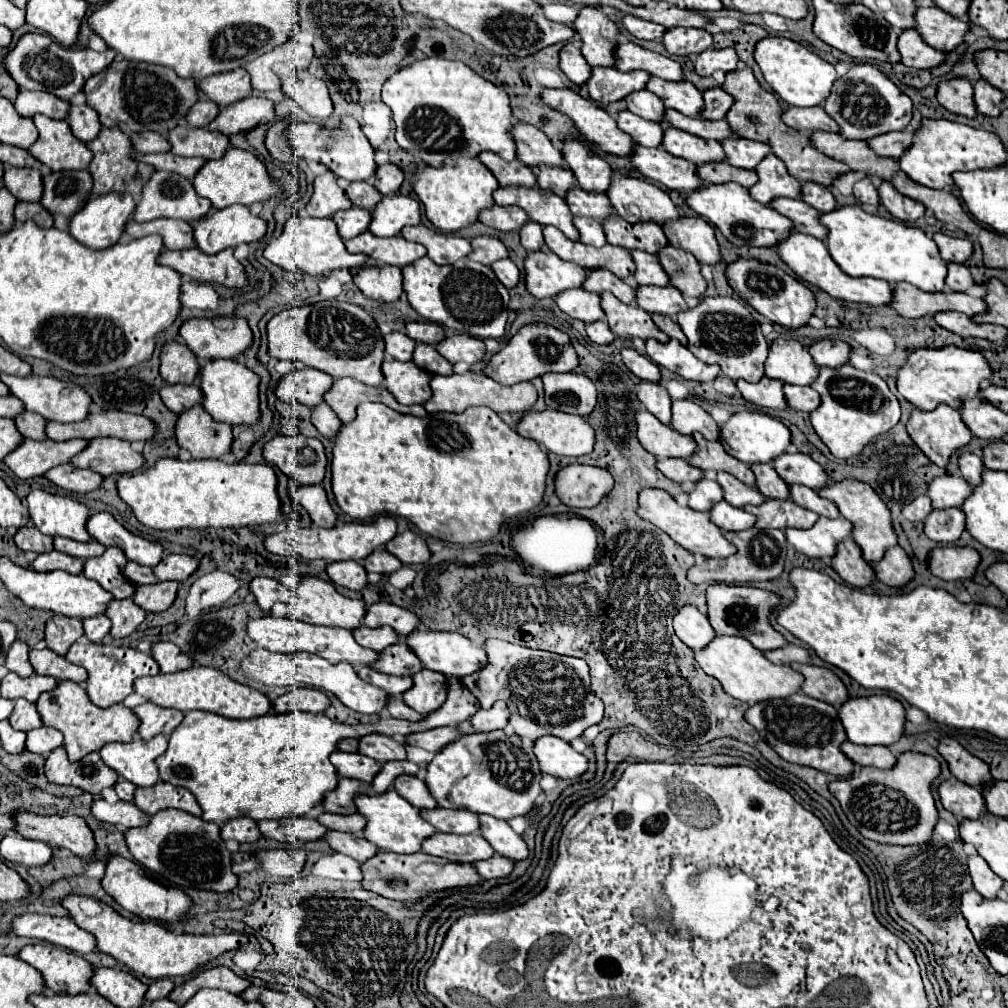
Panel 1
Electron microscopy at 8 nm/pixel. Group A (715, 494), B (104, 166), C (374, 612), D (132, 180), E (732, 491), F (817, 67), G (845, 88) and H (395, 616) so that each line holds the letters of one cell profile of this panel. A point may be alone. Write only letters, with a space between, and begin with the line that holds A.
A
B D
C H
E
F
G

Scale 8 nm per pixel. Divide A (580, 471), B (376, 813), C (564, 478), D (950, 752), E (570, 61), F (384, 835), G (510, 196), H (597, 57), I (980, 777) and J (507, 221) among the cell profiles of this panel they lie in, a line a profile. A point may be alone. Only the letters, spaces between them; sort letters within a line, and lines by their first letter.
A C
B F
D I
E
G
H
J

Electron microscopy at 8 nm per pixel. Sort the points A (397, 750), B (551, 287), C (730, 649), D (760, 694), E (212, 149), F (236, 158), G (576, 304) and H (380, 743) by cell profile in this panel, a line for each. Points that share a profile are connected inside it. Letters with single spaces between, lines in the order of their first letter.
A H
B
C D
E
F
G

